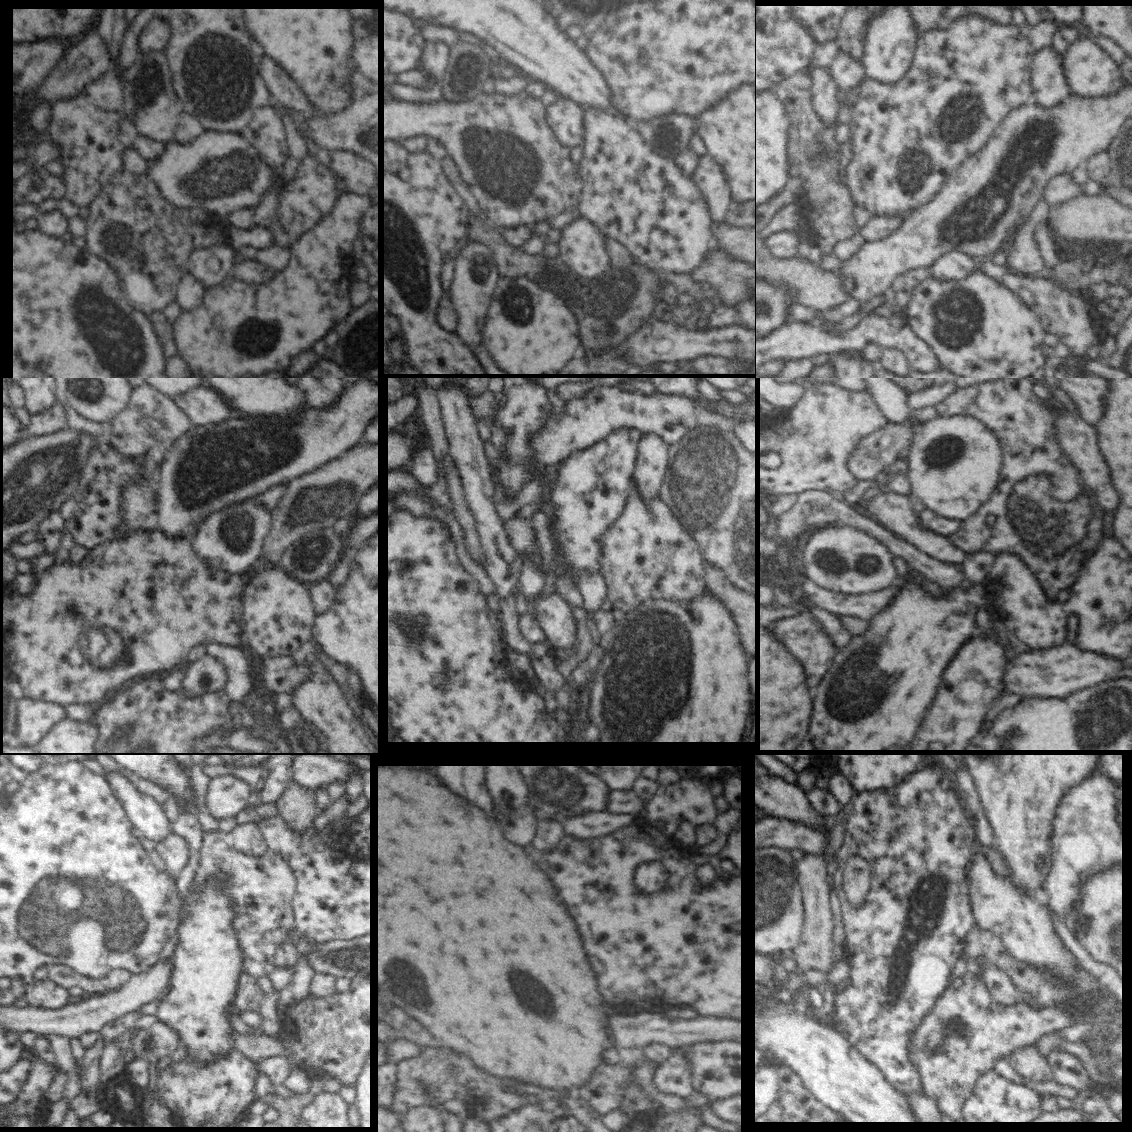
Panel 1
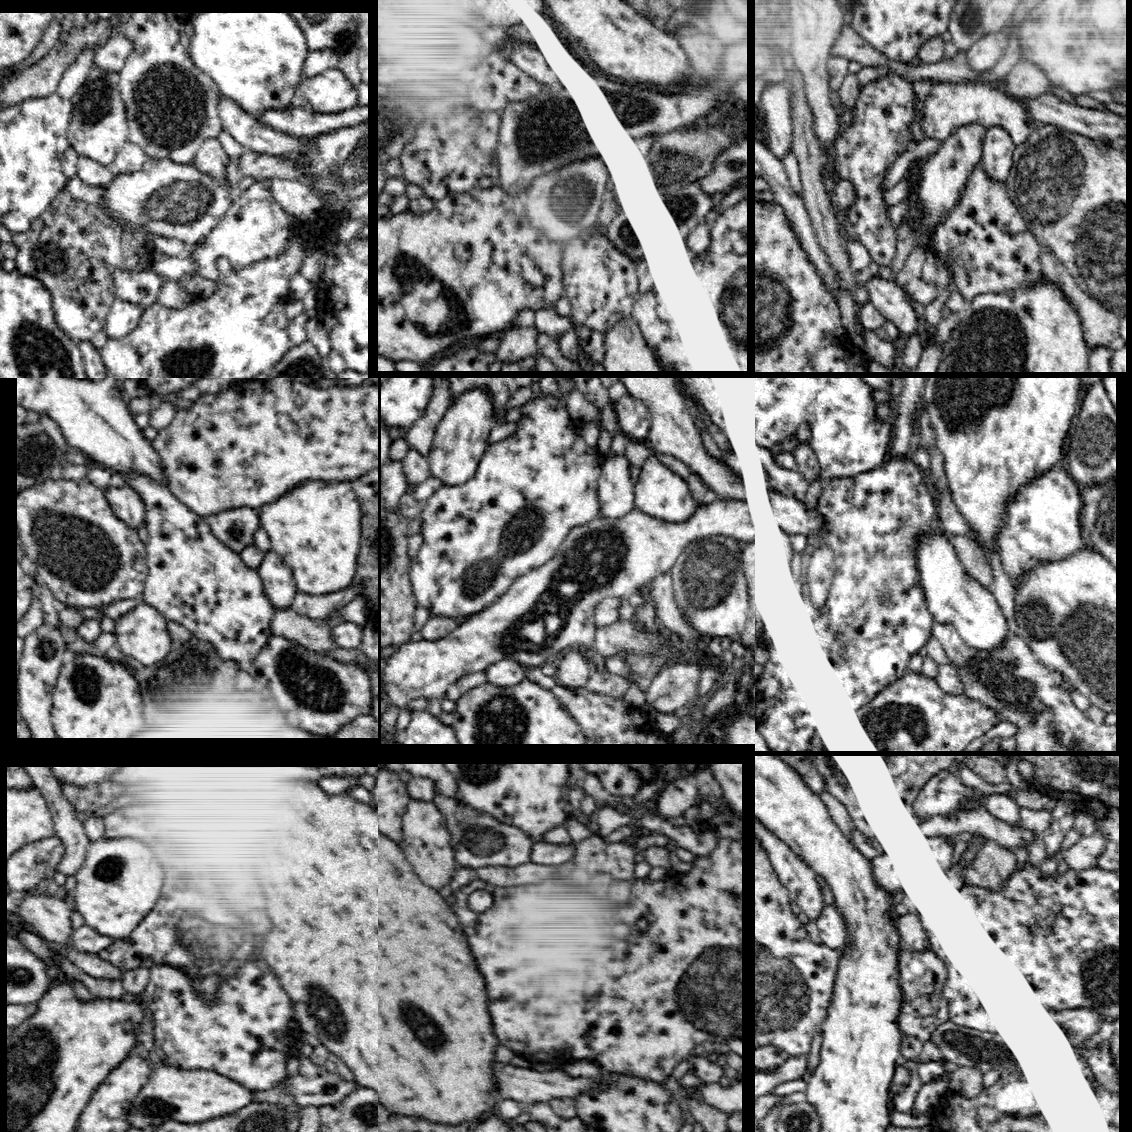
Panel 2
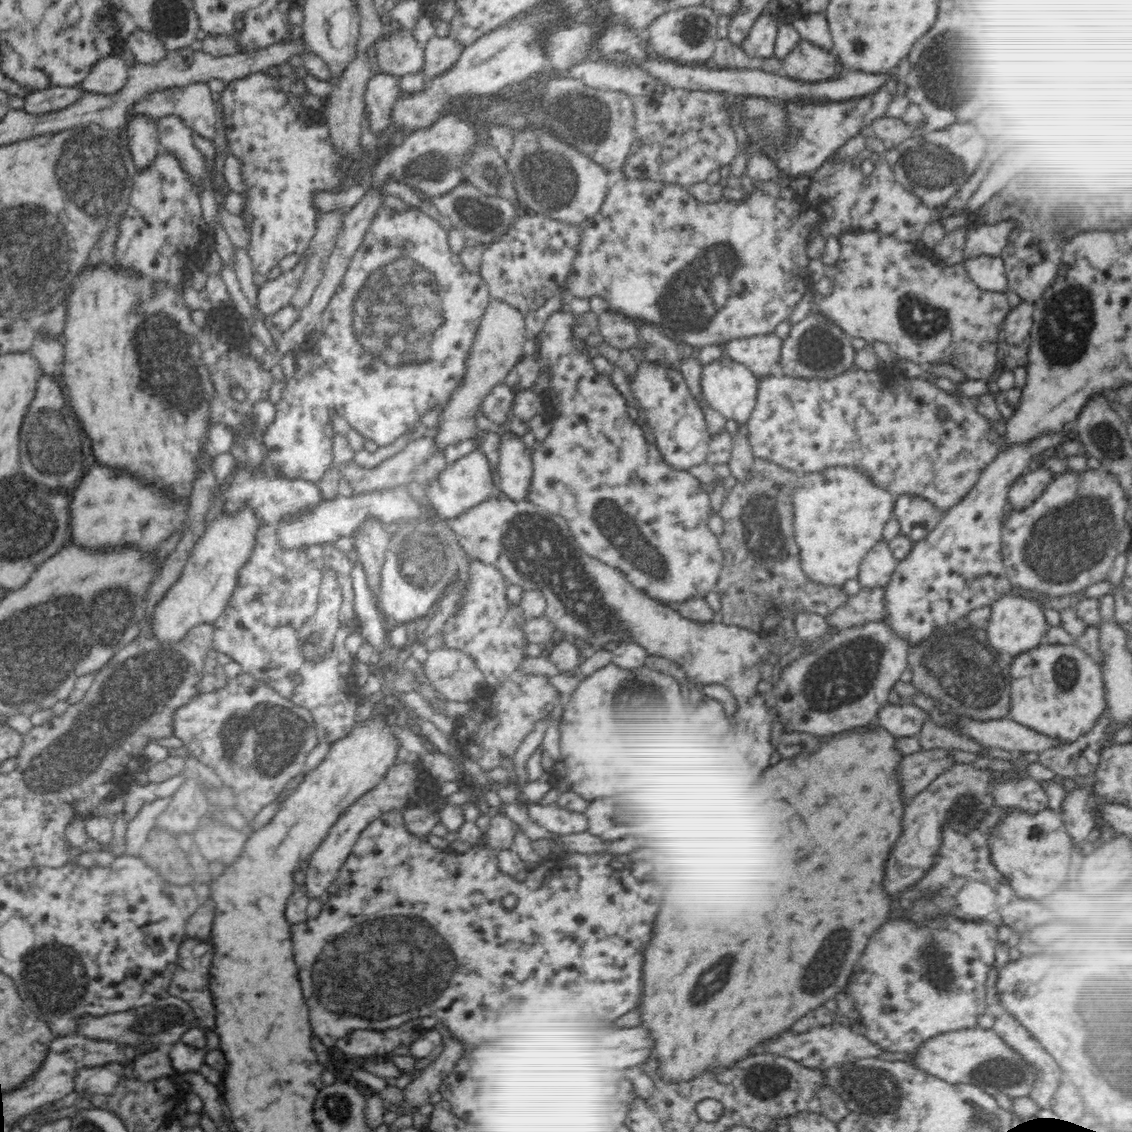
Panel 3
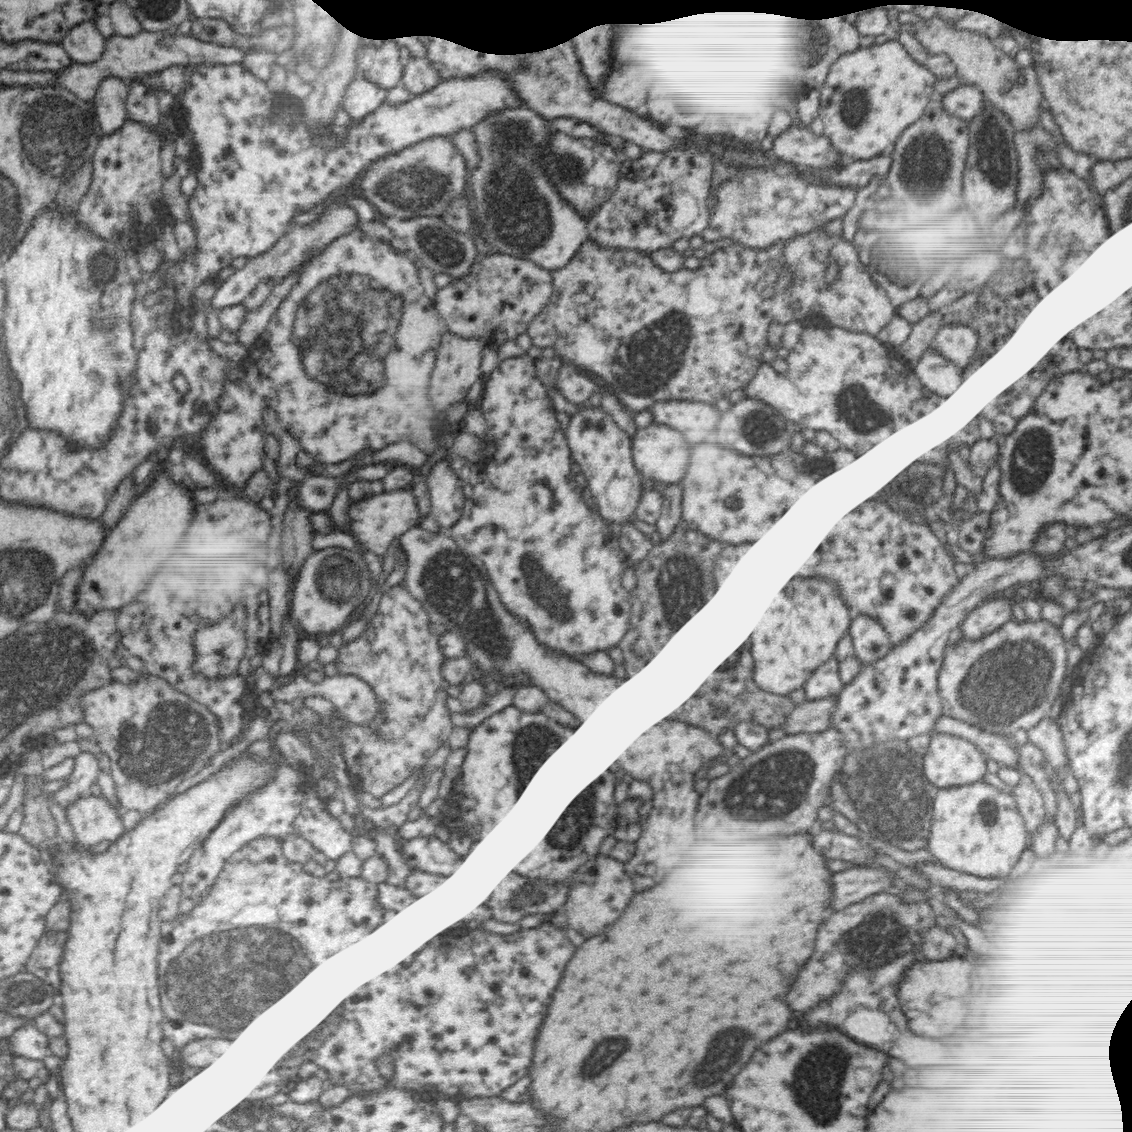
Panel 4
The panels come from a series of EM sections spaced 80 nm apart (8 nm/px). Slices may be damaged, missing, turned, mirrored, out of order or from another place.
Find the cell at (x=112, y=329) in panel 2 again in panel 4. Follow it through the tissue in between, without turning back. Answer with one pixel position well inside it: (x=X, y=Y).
(x=941, y=376)

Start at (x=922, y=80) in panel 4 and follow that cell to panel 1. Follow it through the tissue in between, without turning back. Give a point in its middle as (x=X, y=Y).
(x=303, y=24)

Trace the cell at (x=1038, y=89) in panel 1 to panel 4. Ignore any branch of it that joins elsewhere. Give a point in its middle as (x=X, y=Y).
(x=447, y=500)

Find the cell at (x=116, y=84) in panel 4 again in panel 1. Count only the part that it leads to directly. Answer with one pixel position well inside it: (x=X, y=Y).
(x=651, y=463)

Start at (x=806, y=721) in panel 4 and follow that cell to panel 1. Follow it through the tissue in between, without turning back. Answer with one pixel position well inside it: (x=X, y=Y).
(x=803, y=279)

